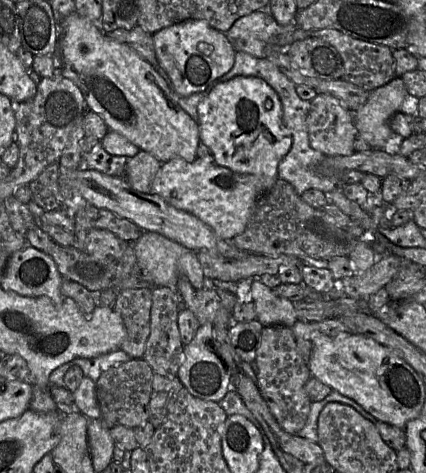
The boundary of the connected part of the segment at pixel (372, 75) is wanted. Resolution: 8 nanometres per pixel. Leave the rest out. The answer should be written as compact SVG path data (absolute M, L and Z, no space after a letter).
M316 29L307 31L311 31L311 37L324 40L338 51L344 67L342 79L371 92L389 83L396 77L393 49L388 46L356 39L336 29Z

